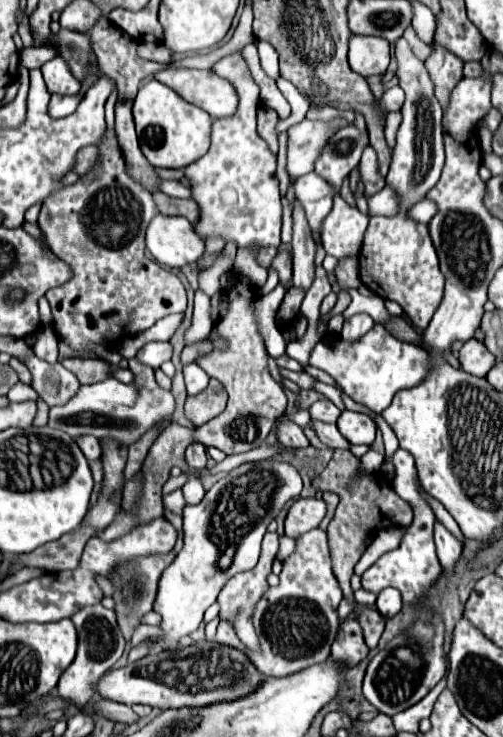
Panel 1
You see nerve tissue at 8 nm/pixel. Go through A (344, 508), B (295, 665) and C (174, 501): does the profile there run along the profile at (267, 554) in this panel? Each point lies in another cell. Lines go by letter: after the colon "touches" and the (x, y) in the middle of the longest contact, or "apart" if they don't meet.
A: apart
B: touches (252, 622)
C: apart

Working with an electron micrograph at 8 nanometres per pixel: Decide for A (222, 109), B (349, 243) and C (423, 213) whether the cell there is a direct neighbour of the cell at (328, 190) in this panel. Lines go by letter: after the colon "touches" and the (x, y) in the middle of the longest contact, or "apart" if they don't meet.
A: apart
B: touches (326, 215)
C: apart

